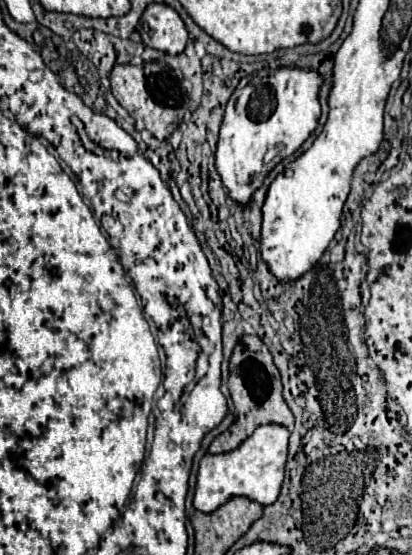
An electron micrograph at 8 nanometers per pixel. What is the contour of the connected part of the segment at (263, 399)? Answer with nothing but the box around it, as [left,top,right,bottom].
[210,334,294,454]

